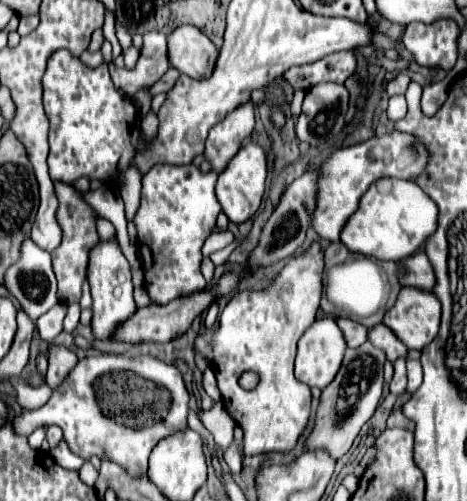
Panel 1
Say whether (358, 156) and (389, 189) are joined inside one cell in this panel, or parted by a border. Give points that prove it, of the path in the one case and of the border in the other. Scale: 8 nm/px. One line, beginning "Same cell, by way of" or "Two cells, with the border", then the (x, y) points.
Two cells, with the border (340, 241), (340, 234), (344, 226), (348, 223), (350, 216), (357, 212), (362, 196), (370, 189), (374, 182), (382, 178), (414, 181)

